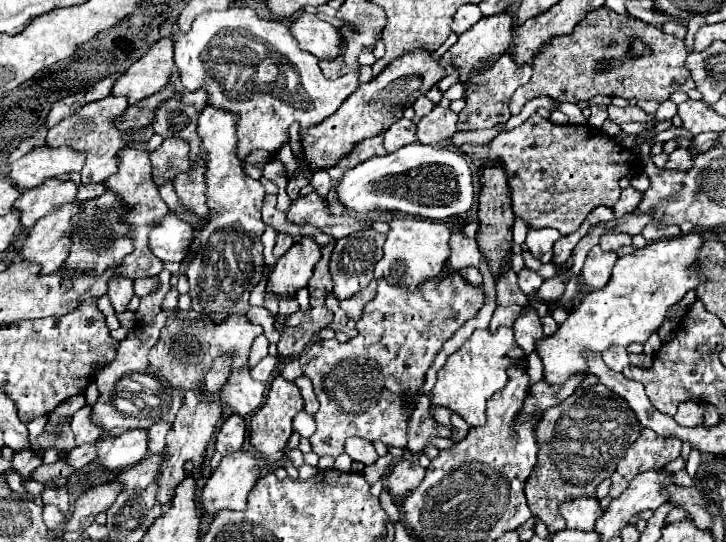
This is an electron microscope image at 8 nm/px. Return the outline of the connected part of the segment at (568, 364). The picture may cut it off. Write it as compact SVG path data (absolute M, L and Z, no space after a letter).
M691 232L669 240L657 240L629 256L621 256L605 288L587 292L553 336L537 340L543 380L551 386L563 386L571 376L585 374L589 366L583 352L603 354L613 346L627 348L631 342L647 342L653 330L667 318L667 308L677 304L689 290L695 290L699 282L705 280L703 274L687 272L687 268L697 262L697 248L701 242L701 236Z

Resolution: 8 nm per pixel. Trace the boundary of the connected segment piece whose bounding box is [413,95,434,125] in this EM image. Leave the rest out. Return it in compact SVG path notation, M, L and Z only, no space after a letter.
M421 95L413 104L413 108L415 110L413 123L417 125L417 122L419 122L423 116L431 112L433 107L433 103L425 95Z

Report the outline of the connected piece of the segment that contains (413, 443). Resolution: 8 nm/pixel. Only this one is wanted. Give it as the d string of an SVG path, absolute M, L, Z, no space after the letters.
M419 396L415 410L411 414L409 422L409 442L407 442L407 452L411 454L423 454L423 448L429 446L429 438L435 436L445 436L451 434L445 426L435 422L429 414L429 398Z

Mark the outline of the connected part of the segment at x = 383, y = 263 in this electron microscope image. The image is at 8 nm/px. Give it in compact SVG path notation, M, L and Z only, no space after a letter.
M399 216L389 220L387 240L383 244L383 258L375 264L375 278L385 276L391 284L403 284L409 290L417 288L427 278L437 278L449 258L449 226L445 222L421 220L413 216Z

